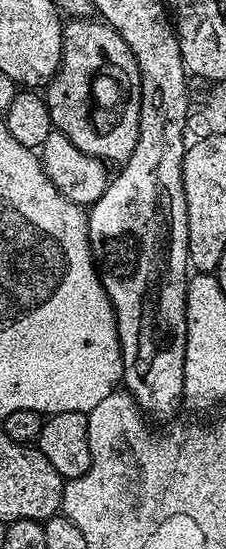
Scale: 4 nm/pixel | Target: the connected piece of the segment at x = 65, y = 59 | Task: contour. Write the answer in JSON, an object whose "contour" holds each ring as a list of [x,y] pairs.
{"contour":[[[98,17],[71,18],[69,22],[63,26],[62,60],[58,66],[58,71],[56,74],[54,74],[54,78],[51,79],[44,88],[44,98],[46,100],[46,104],[48,105],[48,113],[54,122],[54,130],[64,133],[64,137],[68,137],[68,141],[72,141],[72,145],[76,145],[76,149],[80,149],[80,153],[96,157],[107,165],[121,165],[128,161],[128,157],[132,157],[132,149],[136,149],[136,141],[138,140],[138,126],[140,125],[141,88],[142,74],[138,68],[136,57],[132,53],[130,46],[124,41],[124,37],[120,37],[120,33],[116,33],[116,29],[112,29],[105,23],[105,21]]]}

